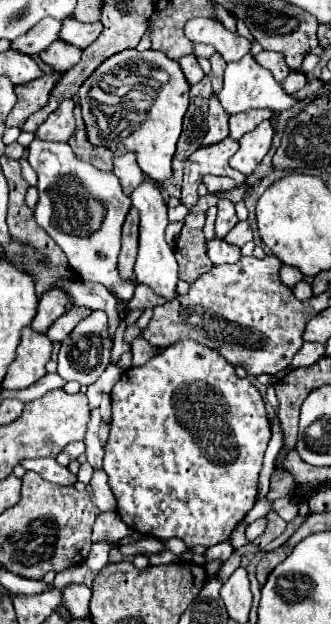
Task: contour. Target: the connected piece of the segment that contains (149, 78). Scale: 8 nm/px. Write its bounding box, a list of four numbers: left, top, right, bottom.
[77,50,189,182]

